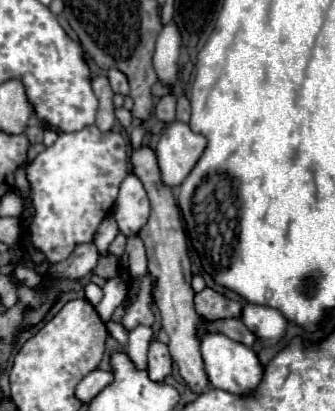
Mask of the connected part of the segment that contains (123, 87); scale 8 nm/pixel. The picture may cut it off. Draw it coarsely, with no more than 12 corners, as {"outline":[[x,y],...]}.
{"outline":[[108,69],[114,93],[130,93],[128,79],[122,71]]}

